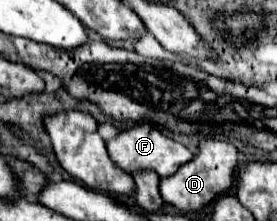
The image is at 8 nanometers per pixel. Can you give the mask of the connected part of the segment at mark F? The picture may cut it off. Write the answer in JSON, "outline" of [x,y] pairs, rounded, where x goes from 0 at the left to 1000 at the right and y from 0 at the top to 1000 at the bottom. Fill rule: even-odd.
{"outline":[[[509,552],[509,561],[487,561],[480,579],[430,597],[430,615],[401,633],[401,661],[386,679],[401,724],[466,787],[538,760],[538,769],[560,769],[574,796],[617,796],[639,778],[646,751],[661,751],[697,715],[697,697],[653,643],[632,643],[625,624],[596,615],[567,570],[538,552]]]}

